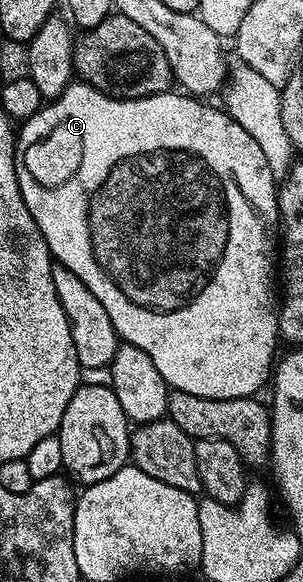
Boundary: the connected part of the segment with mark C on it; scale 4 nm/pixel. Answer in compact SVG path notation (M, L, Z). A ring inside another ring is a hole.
M73 80L60 97L41 105L38 112L30 115L30 119L19 126L16 138L16 174L22 199L30 215L34 215L34 223L38 223L55 264L78 275L78 279L82 279L82 283L94 291L98 303L106 307L106 315L110 315L110 323L114 323L114 331L121 342L142 347L142 351L154 359L158 375L162 375L164 382L172 389L190 391L190 395L202 395L206 399L238 399L259 394L263 385L265 388L277 356L280 314L278 289L272 286L272 260L278 257L278 179L270 171L270 163L266 163L262 147L258 147L258 143L254 143L248 132L223 108L215 109L208 103L207 100L180 91L127 99L109 97L85 81Z

